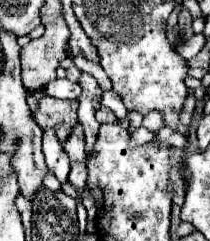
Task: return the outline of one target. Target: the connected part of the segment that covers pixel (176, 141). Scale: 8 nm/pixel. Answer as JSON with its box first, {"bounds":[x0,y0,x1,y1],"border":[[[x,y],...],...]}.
{"bounds":[157,127,187,149],"border":[[[165,127],[163,131],[157,131],[157,139],[171,145],[171,147],[177,147],[177,149],[183,149],[187,145],[187,135],[171,131],[169,127]]]}

